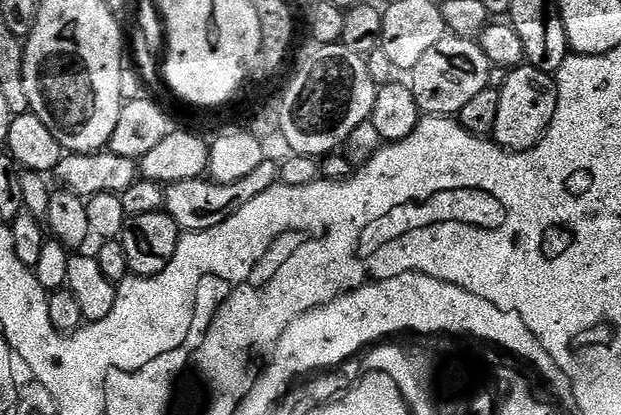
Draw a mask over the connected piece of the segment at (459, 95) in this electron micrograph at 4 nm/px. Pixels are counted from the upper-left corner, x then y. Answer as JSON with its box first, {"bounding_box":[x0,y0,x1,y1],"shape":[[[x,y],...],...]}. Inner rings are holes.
{"bounding_box":[411,36,491,116],"shape":[[[452,36],[441,38],[439,44],[434,44],[411,71],[411,87],[420,113],[425,116],[460,115],[461,109],[473,97],[490,89],[489,70],[491,71],[491,64],[480,41]]]}

